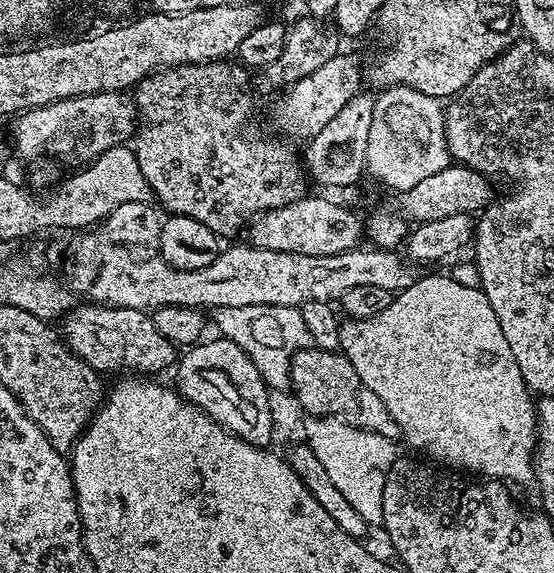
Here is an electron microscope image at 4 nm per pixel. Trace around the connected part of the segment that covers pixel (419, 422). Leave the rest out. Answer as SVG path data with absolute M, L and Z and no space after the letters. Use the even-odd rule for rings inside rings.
M445 273L444 275L430 274L427 278L419 277L406 290L397 291L392 304L388 304L388 308L384 308L380 316L347 317L340 328L340 352L350 361L352 368L356 368L360 380L364 380L364 384L368 384L368 388L372 388L372 392L376 392L376 396L384 400L384 408L388 408L392 420L396 420L399 435L403 439L406 437L406 442L412 449L423 450L427 454L425 455L427 459L443 467L453 468L455 471L471 470L474 473L471 475L481 476L486 480L497 480L503 484L535 481L534 452L538 441L536 402L531 390L526 386L524 376L520 376L520 364L516 364L516 356L512 356L512 348L508 348L508 340L504 340L504 328L500 328L500 320L496 320L496 312L492 312L492 304L488 304L488 296L479 287L464 287Z

